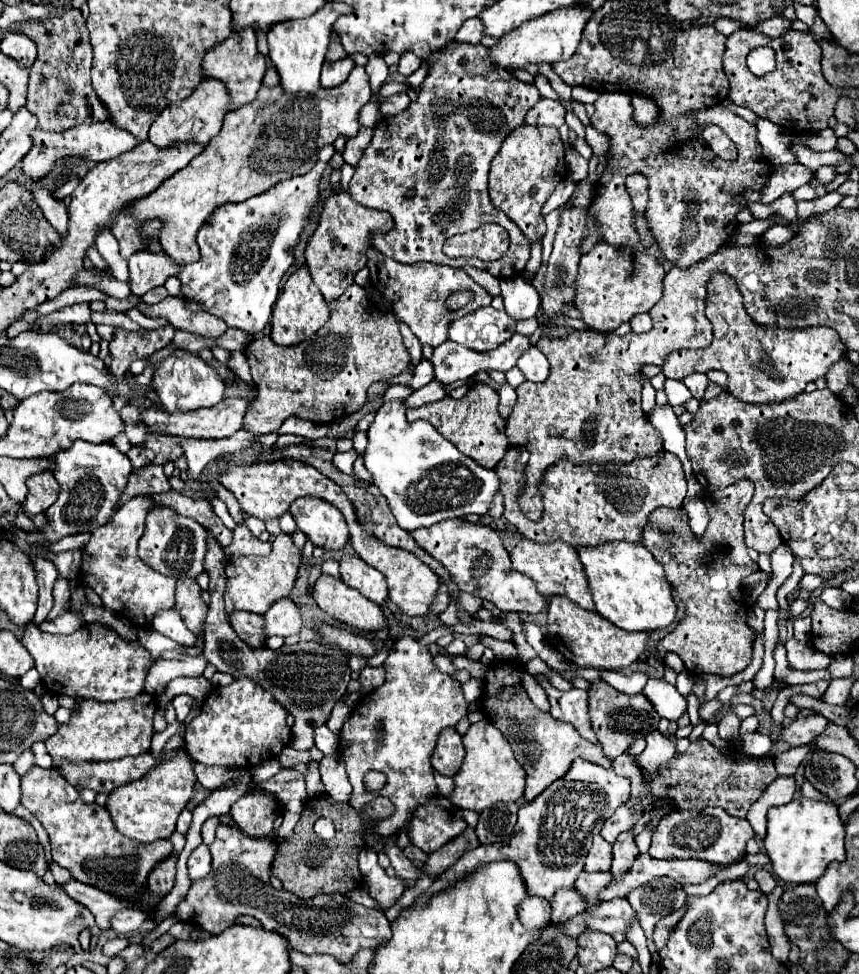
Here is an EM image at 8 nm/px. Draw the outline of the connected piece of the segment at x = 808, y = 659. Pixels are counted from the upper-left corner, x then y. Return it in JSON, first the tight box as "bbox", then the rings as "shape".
{"bbox":[785,639,831,671],"shape":[[[787,639],[785,649],[787,649],[787,661],[791,669],[803,669],[803,671],[825,669],[831,663],[829,655],[823,655],[821,651],[797,639]]]}

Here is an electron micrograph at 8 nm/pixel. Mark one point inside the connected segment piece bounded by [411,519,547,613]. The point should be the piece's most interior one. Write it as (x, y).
(474, 555)

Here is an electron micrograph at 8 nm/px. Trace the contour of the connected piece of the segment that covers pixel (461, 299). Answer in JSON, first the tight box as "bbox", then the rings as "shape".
{"bbox":[445,291,473,311],"shape":[[[459,291],[459,293],[455,293],[455,295],[451,295],[445,303],[447,303],[447,309],[449,311],[457,311],[457,309],[463,309],[467,303],[471,303],[473,301],[473,291]]]}

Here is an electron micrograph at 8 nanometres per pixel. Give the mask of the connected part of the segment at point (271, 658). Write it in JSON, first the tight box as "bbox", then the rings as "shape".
{"bbox":[203,535,351,751],"shape":[[[209,535],[209,553],[205,557],[205,571],[211,577],[209,583],[209,613],[205,619],[205,631],[203,631],[203,655],[205,659],[217,667],[221,673],[229,673],[233,679],[251,679],[257,685],[261,685],[265,691],[273,693],[273,697],[295,717],[293,735],[289,747],[297,751],[305,751],[313,747],[313,731],[319,725],[325,725],[333,705],[339,701],[339,697],[347,691],[347,683],[351,681],[351,669],[347,667],[349,653],[337,651],[325,643],[315,641],[301,641],[295,645],[283,645],[281,649],[253,649],[247,643],[243,643],[237,633],[231,629],[229,619],[225,615],[223,605],[223,591],[225,591],[225,563],[227,557],[221,549],[221,545]]]}

